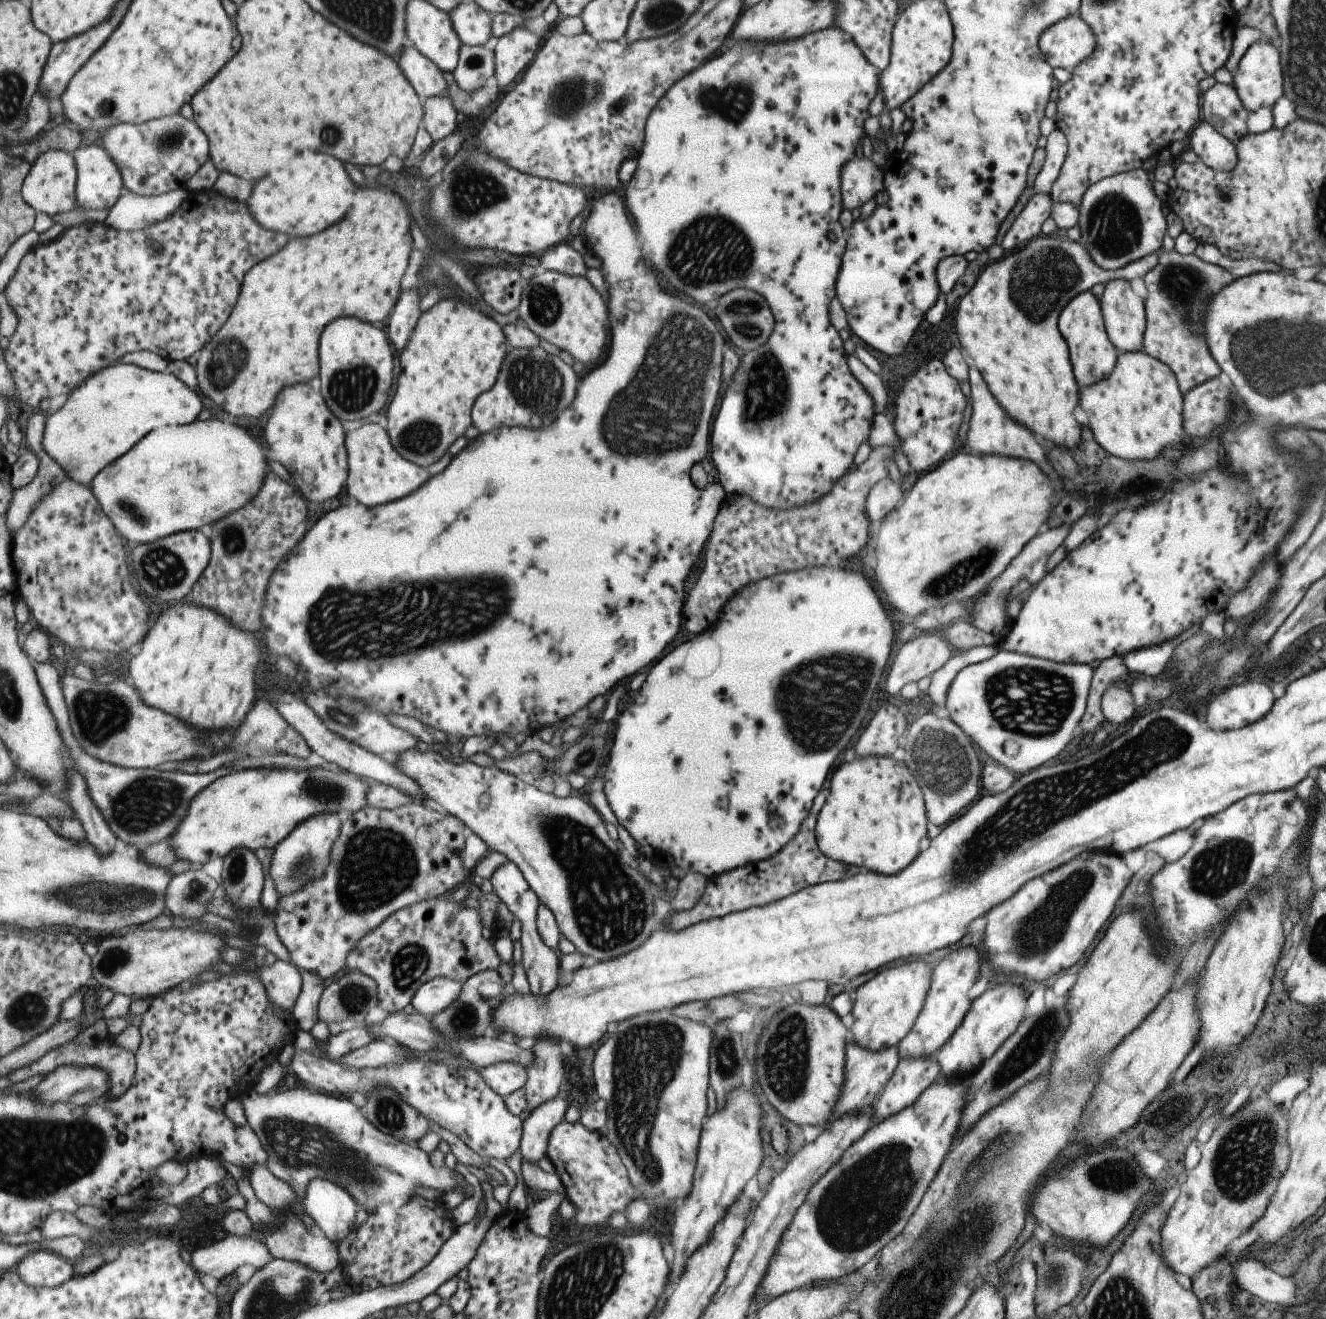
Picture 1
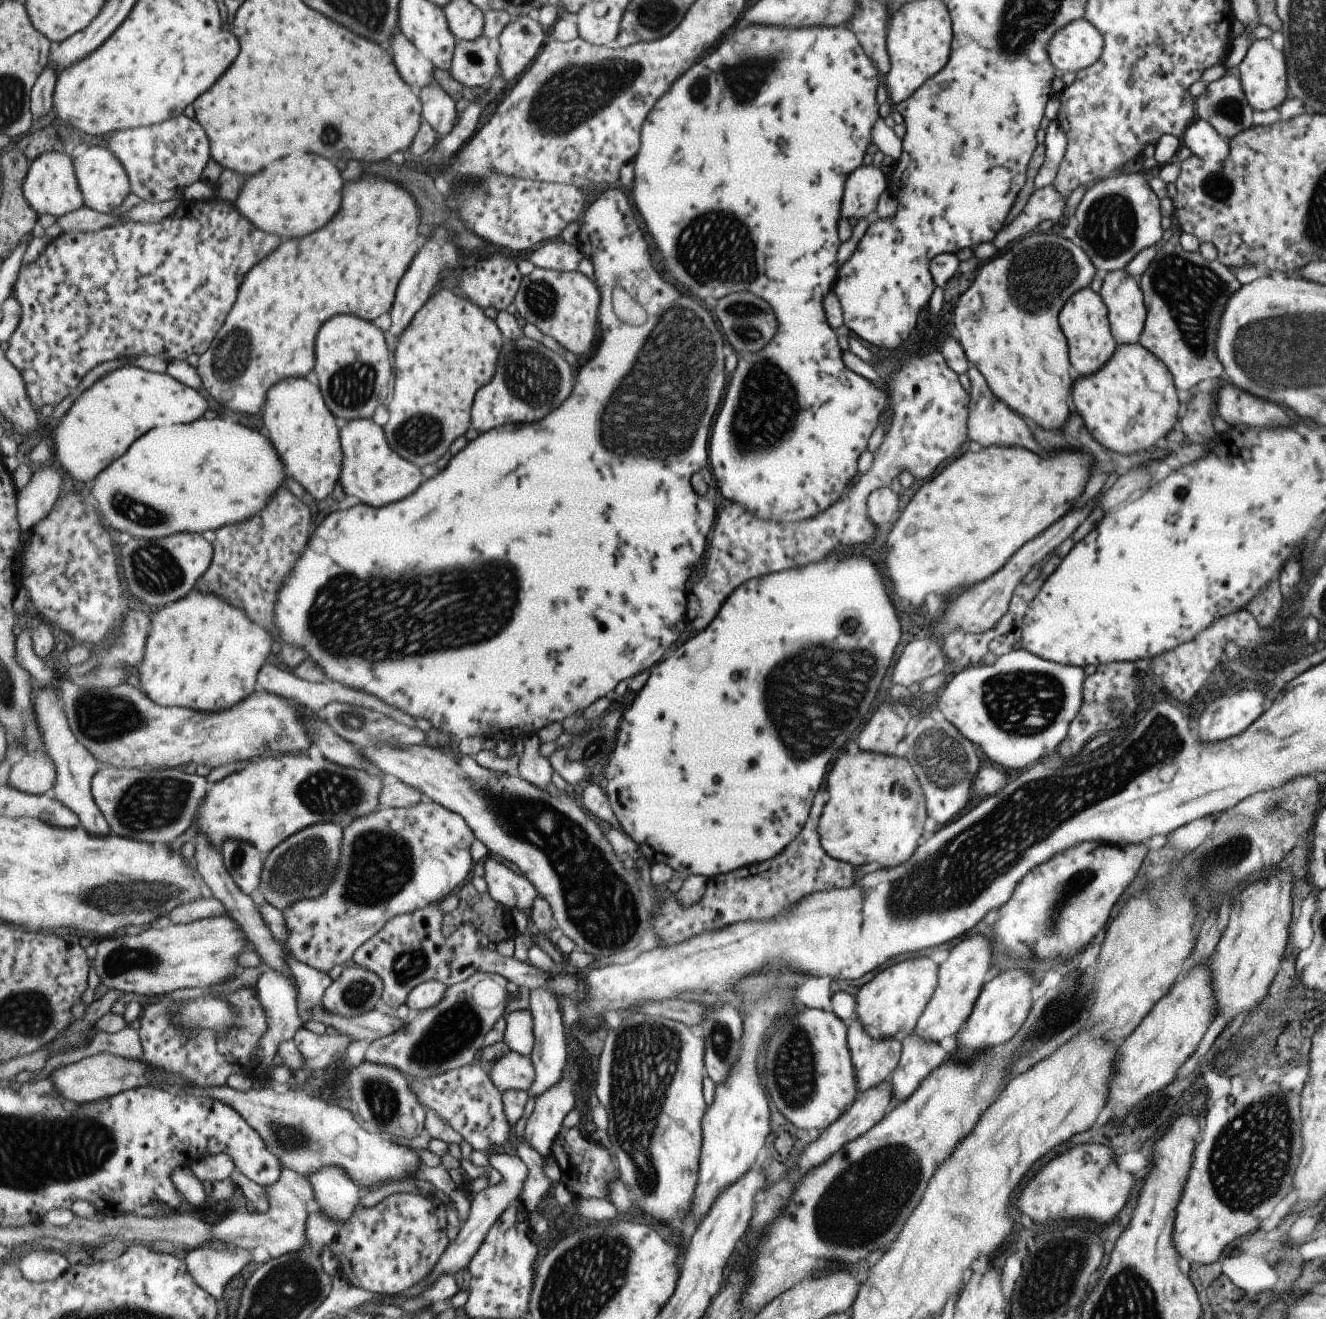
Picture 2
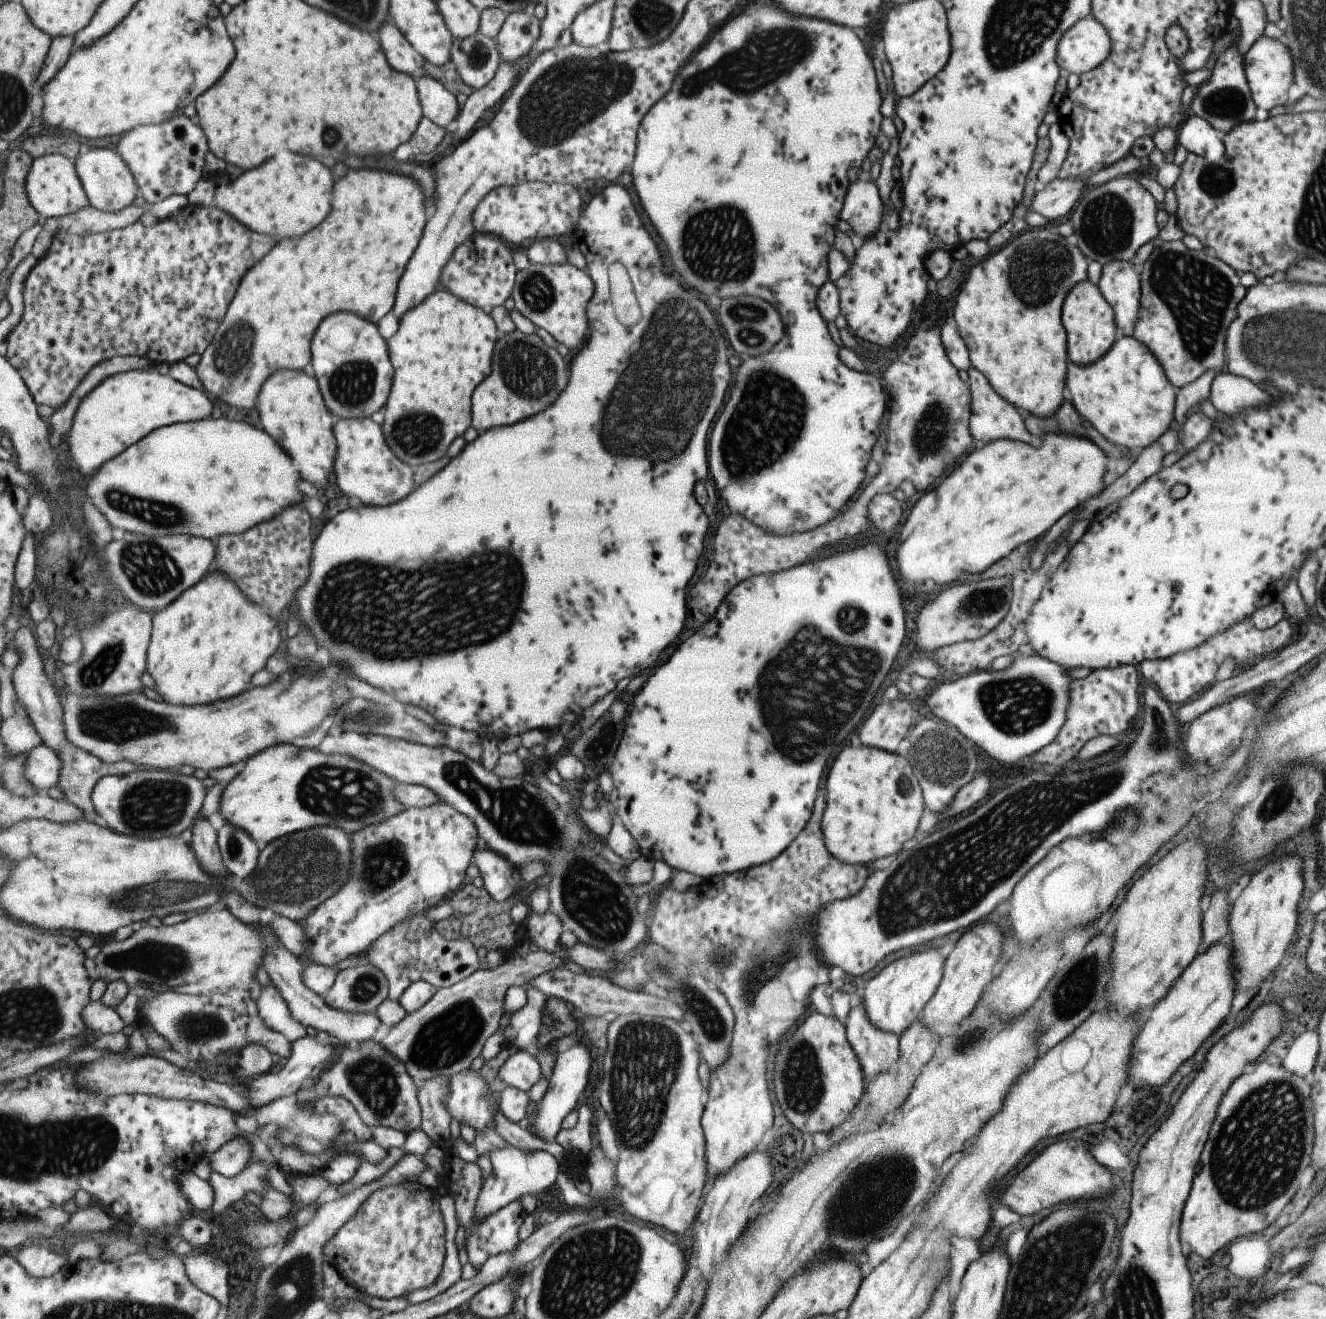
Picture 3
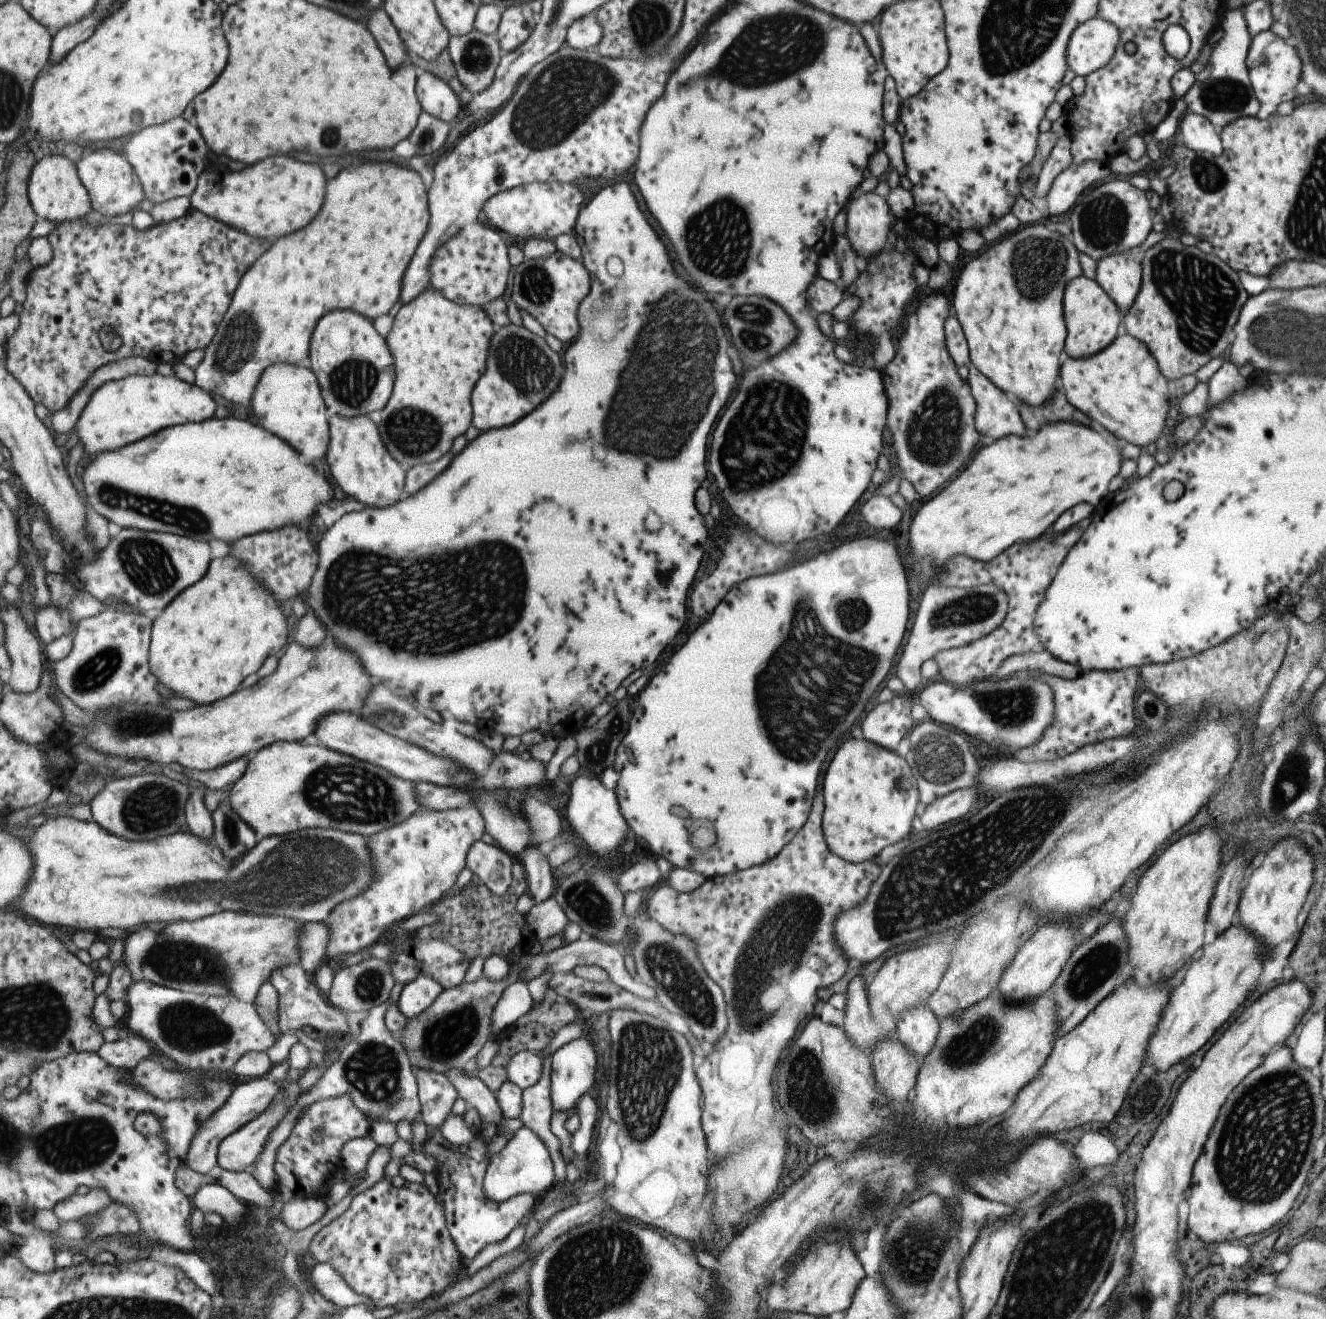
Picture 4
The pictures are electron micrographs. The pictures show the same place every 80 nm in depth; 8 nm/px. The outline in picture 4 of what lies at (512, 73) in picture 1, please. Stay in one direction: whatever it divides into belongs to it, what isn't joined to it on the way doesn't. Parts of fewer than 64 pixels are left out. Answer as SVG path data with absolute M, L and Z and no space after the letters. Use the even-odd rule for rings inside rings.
M523 3L504 10L497 32L503 51L508 53L525 44L535 32L538 21L539 17L533 12L530 3Z

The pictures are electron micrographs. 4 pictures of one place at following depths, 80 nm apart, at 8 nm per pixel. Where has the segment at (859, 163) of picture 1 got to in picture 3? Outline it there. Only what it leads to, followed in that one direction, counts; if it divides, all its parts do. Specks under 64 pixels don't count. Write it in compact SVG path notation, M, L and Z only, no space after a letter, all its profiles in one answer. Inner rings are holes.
M861 175L848 186L838 214L838 218L845 220L854 234L863 240L878 231L884 210L875 183L867 179L866 175Z

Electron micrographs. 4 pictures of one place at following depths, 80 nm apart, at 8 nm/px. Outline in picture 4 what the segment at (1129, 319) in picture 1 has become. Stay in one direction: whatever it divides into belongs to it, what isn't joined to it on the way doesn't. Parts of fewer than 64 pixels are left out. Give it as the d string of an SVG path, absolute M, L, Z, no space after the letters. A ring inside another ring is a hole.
M1130 250L1104 256L1096 262L1095 282L1118 306L1121 314L1125 314L1135 300L1141 269L1140 262L1130 257Z

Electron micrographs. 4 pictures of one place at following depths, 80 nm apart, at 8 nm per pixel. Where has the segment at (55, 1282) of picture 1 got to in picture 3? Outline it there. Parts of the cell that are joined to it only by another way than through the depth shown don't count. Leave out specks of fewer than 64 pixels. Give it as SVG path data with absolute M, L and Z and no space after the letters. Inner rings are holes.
M29 1243L16 1251L19 1262L25 1270L37 1278L52 1277L68 1262L67 1257L51 1252L45 1243L44 1246L43 1248L41 1244Z

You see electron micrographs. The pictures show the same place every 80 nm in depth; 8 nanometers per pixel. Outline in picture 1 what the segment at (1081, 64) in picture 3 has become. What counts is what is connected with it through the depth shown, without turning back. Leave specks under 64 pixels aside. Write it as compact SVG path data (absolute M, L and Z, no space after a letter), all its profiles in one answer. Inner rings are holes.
M1071 15L1046 28L1039 35L1038 47L1051 68L1071 71L1091 56L1095 43L1090 26L1081 17Z

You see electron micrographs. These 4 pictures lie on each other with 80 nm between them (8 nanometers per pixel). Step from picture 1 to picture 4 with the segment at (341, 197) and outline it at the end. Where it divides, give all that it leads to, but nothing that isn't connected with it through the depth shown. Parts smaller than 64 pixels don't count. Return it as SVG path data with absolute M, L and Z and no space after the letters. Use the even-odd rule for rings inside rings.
M275 156L241 172L229 172L223 162L211 161L202 172L198 189L189 198L191 207L207 216L251 236L275 242L305 228L317 216L325 200L325 188L327 178L317 164ZM221 166L225 166L223 172Z

